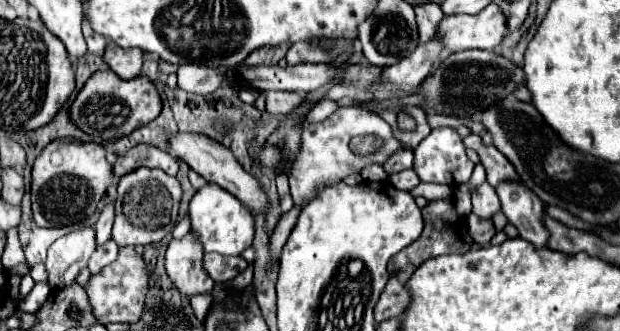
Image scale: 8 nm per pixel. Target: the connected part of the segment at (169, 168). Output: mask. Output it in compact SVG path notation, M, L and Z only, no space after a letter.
M141 143L141 145L135 145L133 149L129 149L125 155L117 157L117 161L113 165L113 175L123 177L139 167L157 167L157 169L163 169L167 175L177 175L179 163L171 153L161 151L153 145Z

